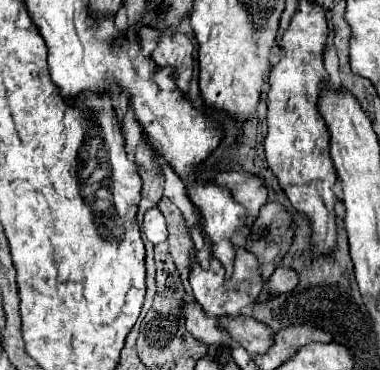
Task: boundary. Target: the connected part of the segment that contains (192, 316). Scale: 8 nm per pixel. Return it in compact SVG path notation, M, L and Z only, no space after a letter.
M183 301L181 313L185 317L185 327L189 329L189 333L197 341L201 341L207 349L211 349L213 345L229 345L229 347L233 347L231 337L227 333L223 333L221 329L217 329L217 319L209 319L199 303Z

